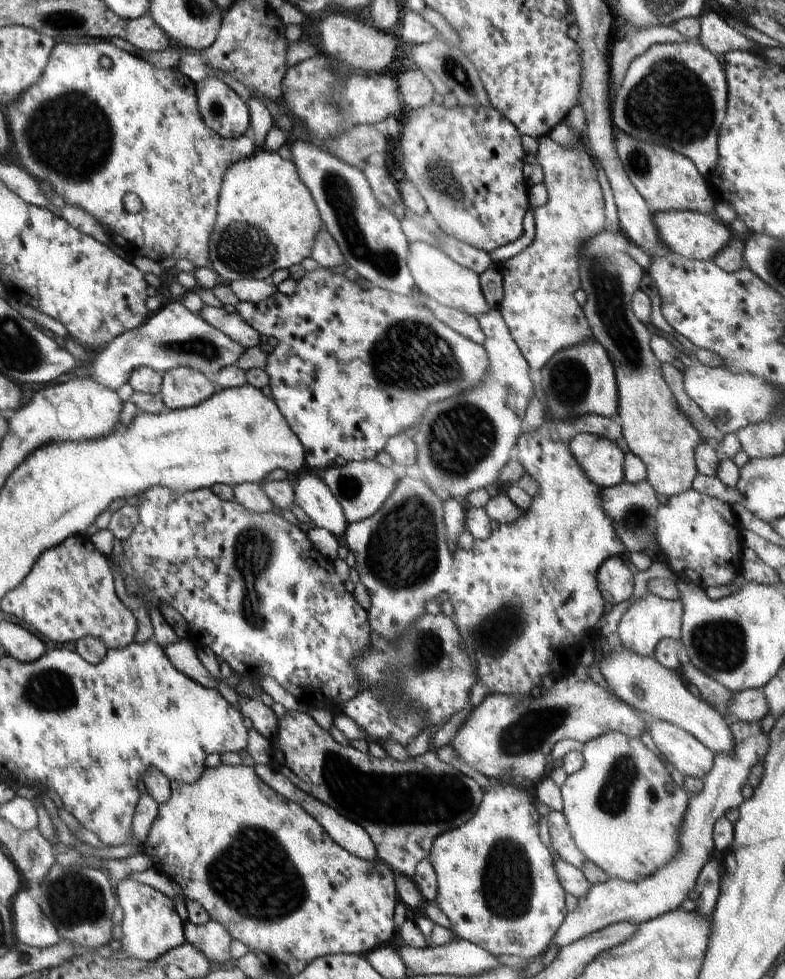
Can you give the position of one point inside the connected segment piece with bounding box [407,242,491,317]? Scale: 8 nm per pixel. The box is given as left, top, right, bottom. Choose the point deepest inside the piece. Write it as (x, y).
(436, 275)

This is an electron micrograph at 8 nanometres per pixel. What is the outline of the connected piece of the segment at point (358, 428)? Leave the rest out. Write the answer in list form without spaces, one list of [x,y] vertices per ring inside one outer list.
[[[326,267],[306,272],[304,278],[297,282],[297,289],[291,295],[277,292],[263,302],[254,304],[240,301],[235,307],[244,322],[247,322],[261,335],[268,336],[275,343],[275,349],[268,355],[267,365],[264,369],[269,376],[268,387],[272,391],[273,401],[304,447],[306,468],[330,467],[334,464],[336,456],[342,456],[346,462],[375,459],[377,454],[385,449],[389,438],[408,430],[408,428],[418,426],[426,408],[432,402],[446,400],[446,398],[452,398],[452,396],[458,396],[458,394],[464,394],[466,390],[473,389],[483,380],[489,369],[488,355],[482,345],[472,342],[469,338],[446,326],[418,299],[402,296],[377,286],[363,290],[360,285],[354,282],[354,276],[351,274],[334,275],[332,269]]]

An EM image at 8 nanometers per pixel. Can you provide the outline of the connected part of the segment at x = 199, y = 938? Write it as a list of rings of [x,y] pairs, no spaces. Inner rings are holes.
[[[186,920],[183,931],[185,940],[200,950],[210,962],[230,960],[232,937],[219,922],[210,920],[200,926]]]

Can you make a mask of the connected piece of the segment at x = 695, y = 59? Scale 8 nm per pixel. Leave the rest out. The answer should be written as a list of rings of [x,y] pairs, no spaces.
[[[686,40],[686,42],[678,42],[674,44],[664,43],[655,44],[647,48],[640,56],[630,59],[628,70],[626,71],[625,77],[621,82],[620,88],[616,91],[614,96],[614,104],[611,106],[611,119],[614,128],[619,128],[622,132],[630,135],[639,141],[647,143],[654,143],[663,147],[668,147],[685,157],[688,157],[694,166],[698,169],[698,172],[704,176],[705,179],[714,170],[716,163],[718,162],[718,137],[719,130],[722,126],[724,117],[727,111],[727,96],[728,96],[728,83],[725,75],[725,69],[721,65],[721,62],[716,58],[715,54],[712,54],[706,47],[703,47],[697,40]]]

